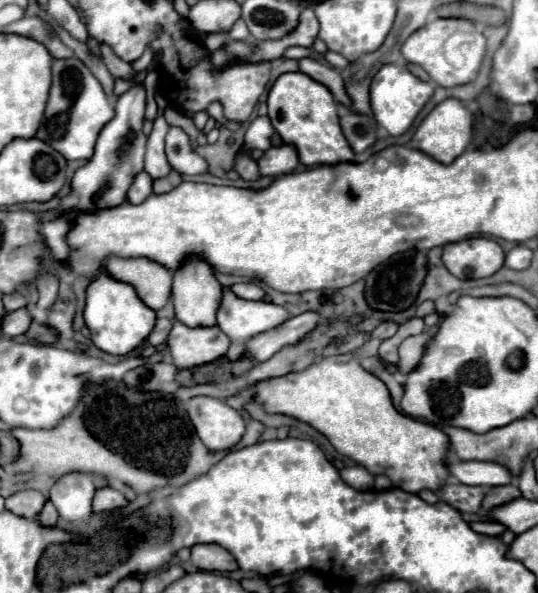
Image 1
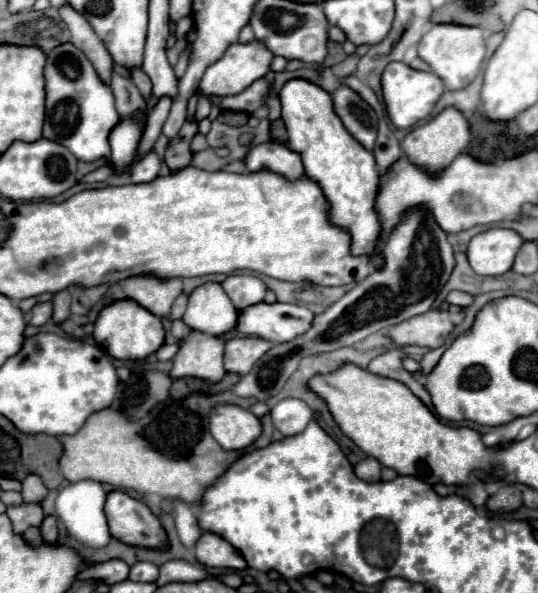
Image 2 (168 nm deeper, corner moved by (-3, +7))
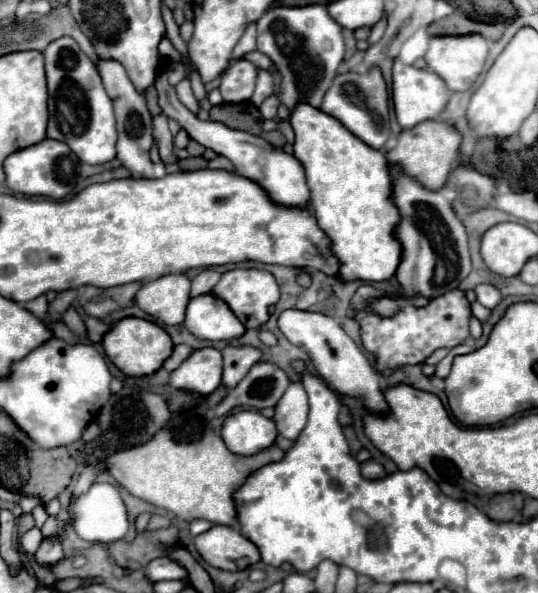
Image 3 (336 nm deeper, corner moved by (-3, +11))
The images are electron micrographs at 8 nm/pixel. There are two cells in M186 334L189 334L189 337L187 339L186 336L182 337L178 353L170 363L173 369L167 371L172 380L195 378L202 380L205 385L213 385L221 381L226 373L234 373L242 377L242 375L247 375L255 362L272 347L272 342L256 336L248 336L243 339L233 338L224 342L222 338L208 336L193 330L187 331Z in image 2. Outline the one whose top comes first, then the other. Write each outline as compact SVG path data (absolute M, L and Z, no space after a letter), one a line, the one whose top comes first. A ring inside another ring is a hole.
M193 330L187 331L186 334L189 334L189 337L187 339L186 336L182 337L178 353L175 354L175 357L170 363L170 366L173 365L173 369L167 371L168 376L172 380L195 378L202 380L205 385L213 385L221 381L226 374L224 368L224 340Z
M256 336L247 338L233 338L225 342L224 368L226 373L247 375L255 362L263 357L272 347L272 342Z

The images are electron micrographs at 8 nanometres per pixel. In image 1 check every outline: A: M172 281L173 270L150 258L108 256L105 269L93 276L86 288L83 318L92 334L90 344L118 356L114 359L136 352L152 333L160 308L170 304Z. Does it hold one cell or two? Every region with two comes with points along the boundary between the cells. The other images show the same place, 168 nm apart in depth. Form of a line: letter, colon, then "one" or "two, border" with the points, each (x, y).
A: two, border (104, 270), (109, 275), (128, 283), (149, 307), (158, 312)

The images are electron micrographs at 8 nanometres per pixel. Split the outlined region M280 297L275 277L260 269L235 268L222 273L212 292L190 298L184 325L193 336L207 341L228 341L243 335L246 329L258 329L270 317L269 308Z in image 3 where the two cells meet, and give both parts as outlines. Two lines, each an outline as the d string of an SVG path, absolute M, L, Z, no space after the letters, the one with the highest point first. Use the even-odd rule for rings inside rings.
M235 268L222 273L217 285L213 287L212 293L223 299L246 329L251 330L263 327L270 317L269 308L277 303L280 297L275 277L268 271L256 268Z
M212 292L190 298L183 323L193 336L210 342L228 341L246 331L229 305Z

